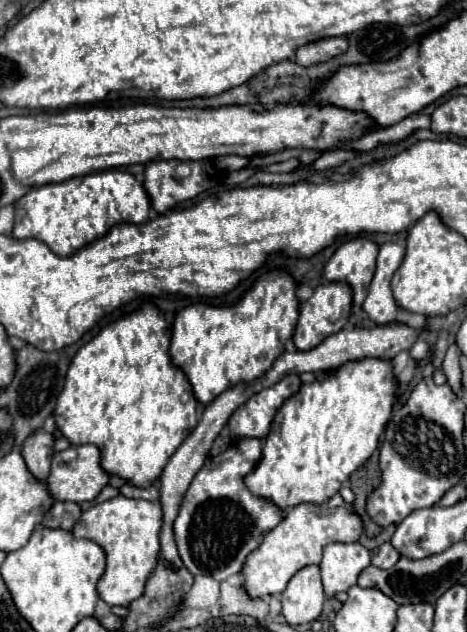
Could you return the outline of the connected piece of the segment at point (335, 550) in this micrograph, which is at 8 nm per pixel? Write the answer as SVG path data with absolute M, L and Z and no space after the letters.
M360 542L328 544L320 562L326 596L332 598L336 592L346 592L366 566L370 566L370 552Z

